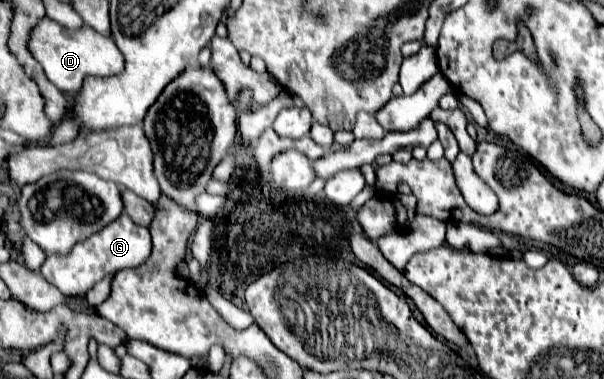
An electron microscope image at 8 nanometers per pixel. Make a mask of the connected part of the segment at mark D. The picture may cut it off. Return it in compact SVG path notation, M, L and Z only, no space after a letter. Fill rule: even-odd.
M43 18L29 40L29 50L35 60L43 66L47 78L63 92L63 94L77 94L83 88L83 80L87 76L111 76L119 74L125 66L123 54L115 46L111 38L97 34L91 26L83 26L83 30L67 30L61 24L55 24L49 18Z

